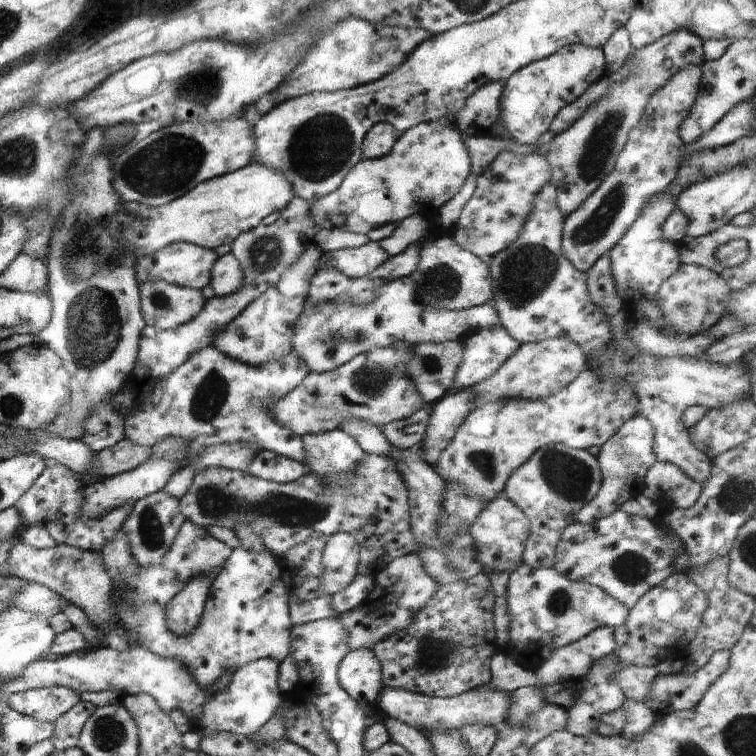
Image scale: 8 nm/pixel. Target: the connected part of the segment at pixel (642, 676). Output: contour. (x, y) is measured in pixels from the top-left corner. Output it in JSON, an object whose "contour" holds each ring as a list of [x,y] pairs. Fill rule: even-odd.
{"contour":[[[629,666],[614,673],[614,681],[620,686],[625,699],[645,702],[646,695],[651,688],[653,678],[658,674],[658,668],[639,668]]]}

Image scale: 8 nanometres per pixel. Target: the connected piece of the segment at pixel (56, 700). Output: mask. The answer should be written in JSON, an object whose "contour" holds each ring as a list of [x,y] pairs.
{"contour":[[[68,687],[29,689],[9,695],[10,706],[20,714],[39,721],[56,723],[81,700],[75,690]]]}

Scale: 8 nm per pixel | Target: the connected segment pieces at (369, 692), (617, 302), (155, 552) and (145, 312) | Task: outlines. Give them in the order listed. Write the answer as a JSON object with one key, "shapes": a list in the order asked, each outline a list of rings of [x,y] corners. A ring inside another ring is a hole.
{"shapes":[[[[370,649],[349,651],[339,664],[337,675],[342,688],[362,708],[378,700],[384,687],[380,661]]],[[[609,255],[601,256],[586,273],[590,298],[603,310],[613,334],[610,350],[603,351],[596,361],[592,361],[596,372],[623,378],[633,388],[641,406],[640,414],[656,429],[654,450],[657,460],[679,466],[692,480],[699,485],[704,484],[710,476],[712,460],[692,442],[689,430],[681,422],[682,413],[692,405],[700,405],[707,410],[721,409],[731,402],[750,397],[751,374],[741,363],[724,366],[697,356],[694,359],[659,359],[645,355],[629,336],[628,316],[623,312],[626,296],[619,295],[617,291]]],[[[164,491],[138,499],[132,507],[128,518],[123,522],[120,532],[126,535],[130,552],[140,567],[159,563],[168,552],[179,528],[186,520],[182,514],[178,497]]],[[[161,280],[139,283],[141,313],[146,326],[162,330],[172,330],[194,320],[204,308],[208,300],[202,295],[202,290],[171,285]]]]}

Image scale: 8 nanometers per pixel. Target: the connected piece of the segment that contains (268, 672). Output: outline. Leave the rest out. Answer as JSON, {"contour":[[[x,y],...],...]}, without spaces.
{"contour":[[[271,658],[258,659],[236,669],[231,674],[226,690],[217,692],[206,699],[197,732],[204,737],[217,735],[224,731],[251,737],[275,715],[283,701],[283,694],[278,686],[278,677],[279,662]]]}

